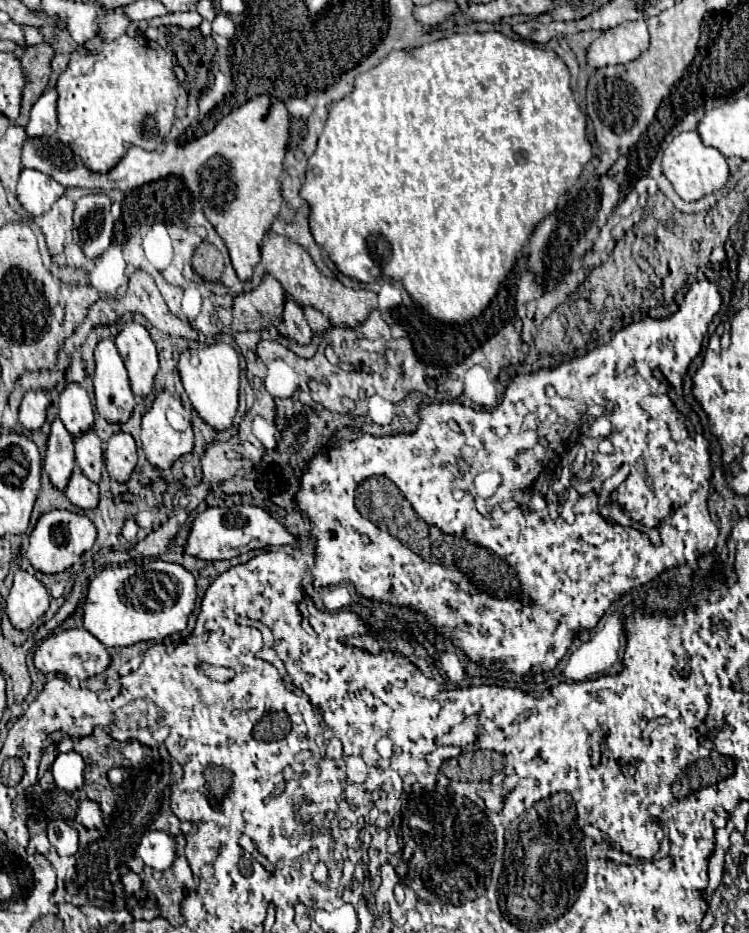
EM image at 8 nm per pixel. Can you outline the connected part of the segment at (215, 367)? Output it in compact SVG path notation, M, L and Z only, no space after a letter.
M218 342L196 350L184 350L178 360L178 372L182 378L182 386L200 418L216 430L230 428L238 408L240 388L240 368L236 350L228 342Z

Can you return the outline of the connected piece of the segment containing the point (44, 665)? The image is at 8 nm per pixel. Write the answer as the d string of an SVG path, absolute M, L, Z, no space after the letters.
M72 628L72 630L62 630L60 634L54 634L50 638L46 638L38 650L34 652L34 666L36 670L44 672L44 674L64 674L68 678L76 676L80 680L86 680L90 676L96 676L100 672L104 672L110 664L110 656L106 646L94 638L88 630L84 628Z

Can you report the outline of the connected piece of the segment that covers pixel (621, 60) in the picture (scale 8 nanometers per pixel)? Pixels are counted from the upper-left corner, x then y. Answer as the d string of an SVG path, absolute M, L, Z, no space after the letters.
M644 20L620 24L602 32L588 48L586 60L592 68L608 64L626 64L648 48L648 30Z

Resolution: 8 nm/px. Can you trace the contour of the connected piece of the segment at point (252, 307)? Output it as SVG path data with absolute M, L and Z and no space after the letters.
M264 276L258 288L242 292L234 298L232 306L232 330L264 330L276 324L282 316L286 294L282 294L280 282L274 276Z

